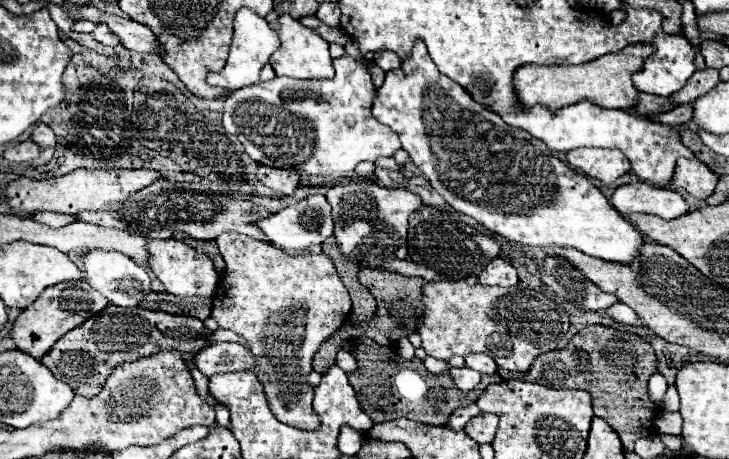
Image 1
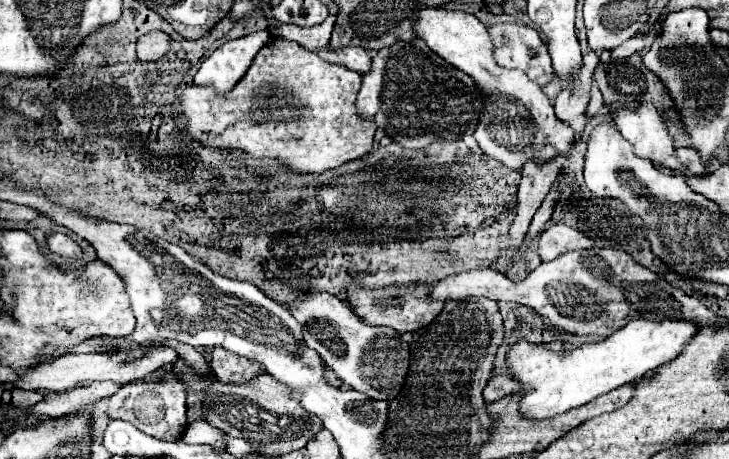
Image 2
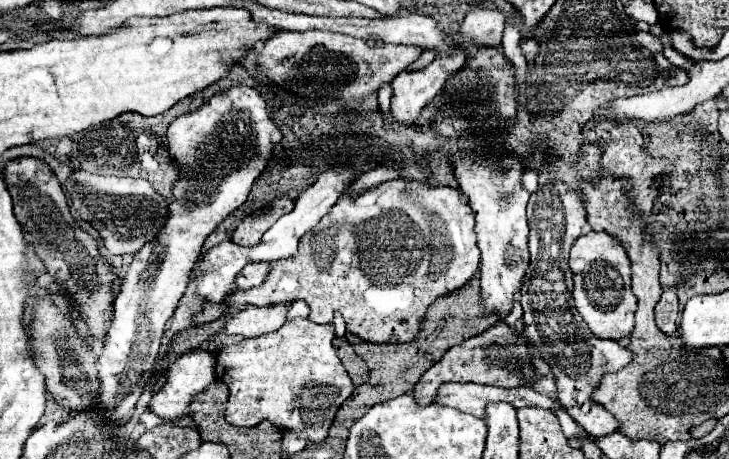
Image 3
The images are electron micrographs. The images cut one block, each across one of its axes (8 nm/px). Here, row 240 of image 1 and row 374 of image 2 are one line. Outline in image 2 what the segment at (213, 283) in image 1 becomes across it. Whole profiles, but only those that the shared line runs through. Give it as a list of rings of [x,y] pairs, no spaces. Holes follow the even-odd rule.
[[[158,368],[146,380],[126,384],[112,398],[108,398],[108,402],[110,418],[130,422],[152,438],[176,442],[186,430],[186,388],[182,386],[180,374],[176,374],[174,368]]]

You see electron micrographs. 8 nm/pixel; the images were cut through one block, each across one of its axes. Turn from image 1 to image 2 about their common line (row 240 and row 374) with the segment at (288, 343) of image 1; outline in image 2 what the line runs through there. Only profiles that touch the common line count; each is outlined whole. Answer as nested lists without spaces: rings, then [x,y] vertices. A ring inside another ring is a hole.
[[[214,348],[210,366],[222,384],[246,384],[252,378],[264,374],[258,362],[232,354],[226,348]]]

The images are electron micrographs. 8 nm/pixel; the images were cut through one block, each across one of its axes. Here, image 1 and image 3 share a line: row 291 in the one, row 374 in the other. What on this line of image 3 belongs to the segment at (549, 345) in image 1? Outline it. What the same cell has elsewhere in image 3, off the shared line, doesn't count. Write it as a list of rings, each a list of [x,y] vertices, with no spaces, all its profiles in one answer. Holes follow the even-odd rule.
[[[494,324],[486,332],[462,342],[460,346],[454,346],[438,364],[426,370],[414,388],[414,398],[418,404],[428,406],[436,396],[438,384],[442,382],[476,382],[502,388],[526,386],[536,378],[536,372],[530,364],[530,352],[526,346],[528,342],[524,334],[514,332],[508,324]]]

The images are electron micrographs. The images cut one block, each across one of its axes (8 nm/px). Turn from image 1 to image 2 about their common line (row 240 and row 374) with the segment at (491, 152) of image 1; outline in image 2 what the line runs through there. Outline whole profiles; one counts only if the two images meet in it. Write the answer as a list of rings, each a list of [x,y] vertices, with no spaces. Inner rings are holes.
[[[640,318],[640,320],[628,322],[624,328],[620,328],[618,332],[614,332],[612,336],[608,336],[602,342],[582,344],[576,350],[564,350],[562,354],[548,350],[544,344],[534,346],[534,344],[522,340],[516,346],[512,346],[512,350],[508,352],[508,364],[510,364],[508,374],[520,382],[520,388],[524,392],[524,396],[520,400],[520,414],[524,418],[532,418],[532,420],[552,418],[556,414],[578,408],[614,388],[634,382],[634,380],[642,378],[644,374],[660,368],[662,364],[668,364],[670,360],[674,360],[686,348],[686,344],[698,334],[698,330],[700,330],[698,324],[694,324],[690,320],[642,320]]]

